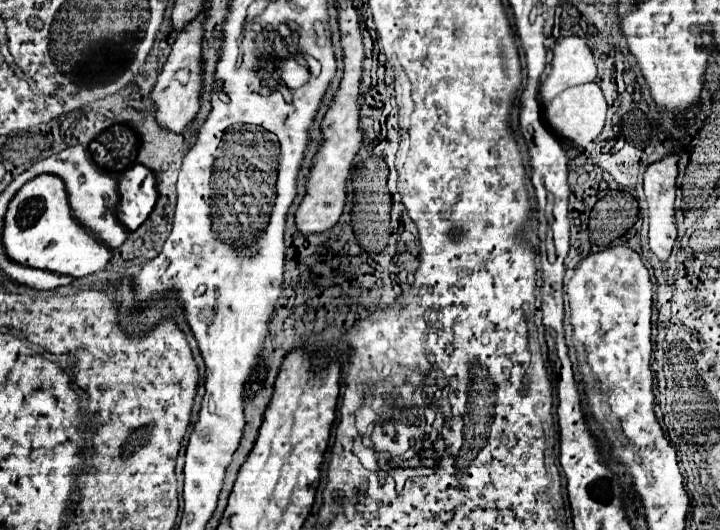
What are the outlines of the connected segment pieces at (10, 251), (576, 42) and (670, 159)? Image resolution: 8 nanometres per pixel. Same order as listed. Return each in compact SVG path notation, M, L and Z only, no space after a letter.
M54 174L36 176L16 192L4 216L2 244L6 254L18 264L68 274L72 278L82 278L104 270L114 254L72 216L66 186Z
M580 36L560 38L554 46L552 70L544 80L544 84L540 86L542 102L550 102L562 90L576 84L592 82L594 78L596 78L596 64L586 40Z
M670 152L662 160L650 164L644 172L644 192L650 210L650 250L666 262L670 258L674 240L676 240L676 224L674 224L674 198L676 198L676 176L678 176L678 160L680 152Z

